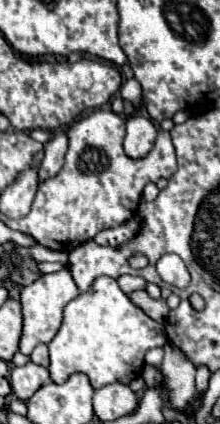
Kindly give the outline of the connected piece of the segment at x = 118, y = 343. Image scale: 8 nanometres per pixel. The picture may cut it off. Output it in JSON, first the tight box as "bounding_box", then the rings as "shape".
{"bounding_box":[49,276,165,388],"shape":[[[99,276],[85,294],[73,298],[63,310],[63,324],[49,342],[51,380],[63,384],[71,374],[81,372],[89,376],[93,388],[103,388],[113,382],[129,384],[141,374],[145,352],[165,344],[165,328],[137,308],[129,296],[121,292],[117,280]]]}

